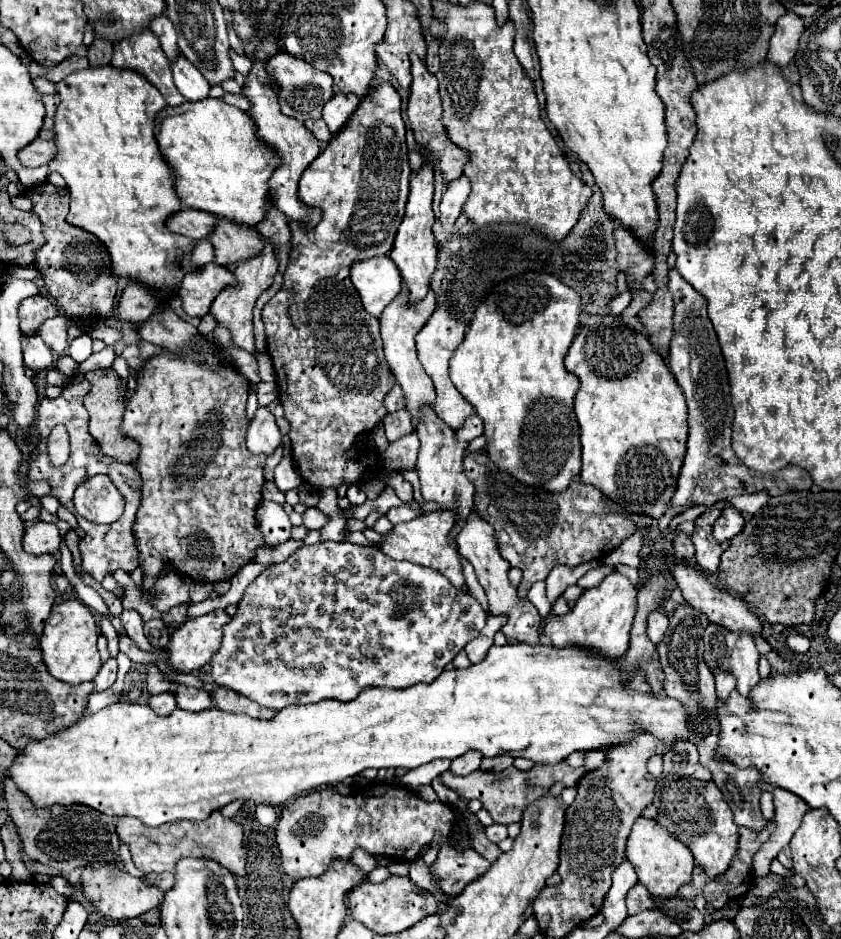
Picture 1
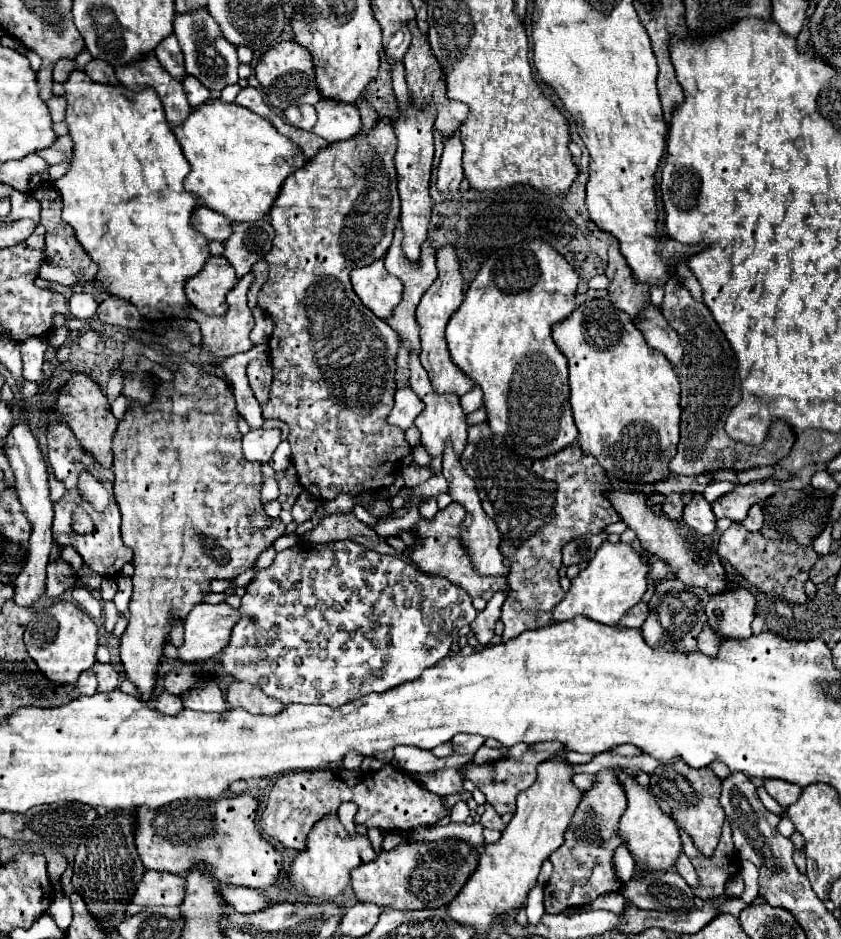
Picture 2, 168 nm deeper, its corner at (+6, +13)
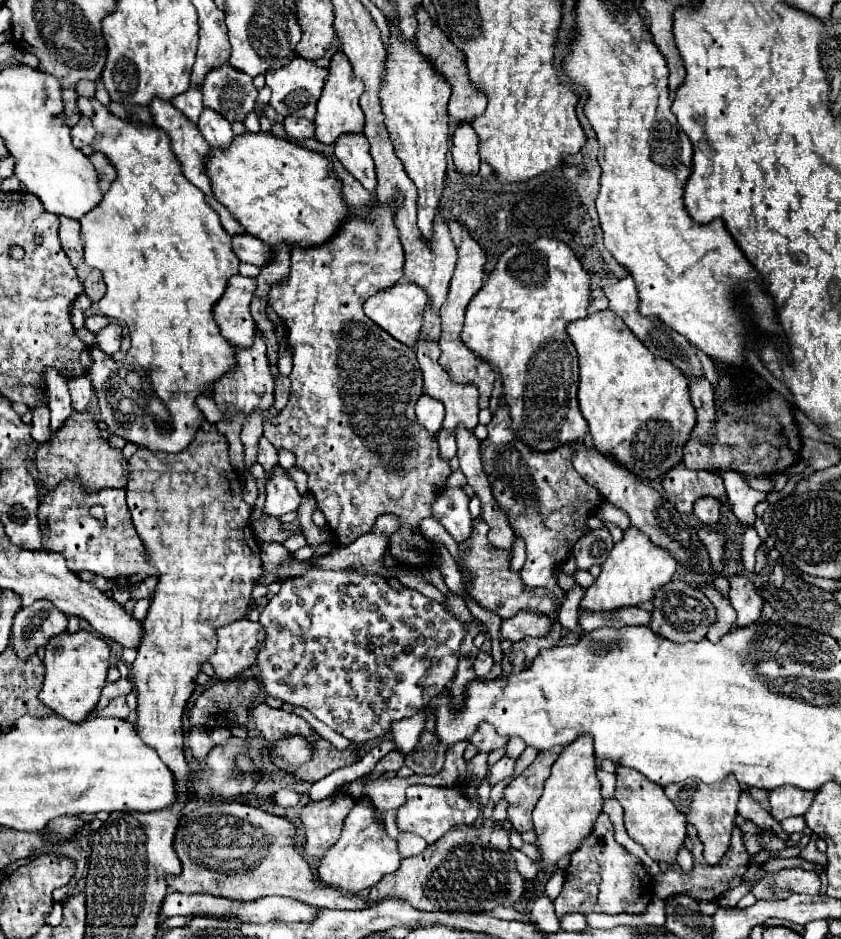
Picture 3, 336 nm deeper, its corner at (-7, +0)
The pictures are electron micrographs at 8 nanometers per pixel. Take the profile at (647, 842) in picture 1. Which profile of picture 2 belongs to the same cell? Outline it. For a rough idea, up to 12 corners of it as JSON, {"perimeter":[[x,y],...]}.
{"perimeter":[[619,769],[619,835],[643,871],[669,871],[679,827],[653,793]]}

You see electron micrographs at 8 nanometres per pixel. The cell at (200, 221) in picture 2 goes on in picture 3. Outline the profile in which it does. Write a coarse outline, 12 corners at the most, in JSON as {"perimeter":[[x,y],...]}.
{"perimeter":[[250,234],[232,236],[234,254],[242,262],[264,266],[270,246]]}

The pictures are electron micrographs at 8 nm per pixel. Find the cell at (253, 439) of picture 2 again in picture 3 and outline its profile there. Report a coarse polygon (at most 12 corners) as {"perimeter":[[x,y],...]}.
{"perimeter":[[282,466],[266,478],[264,510],[274,516],[294,512],[300,494]]}

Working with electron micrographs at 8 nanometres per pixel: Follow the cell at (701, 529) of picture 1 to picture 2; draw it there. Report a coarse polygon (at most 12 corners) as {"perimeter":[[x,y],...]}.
{"perimeter":[[703,495],[683,509],[683,521],[701,535],[717,527],[711,505]]}

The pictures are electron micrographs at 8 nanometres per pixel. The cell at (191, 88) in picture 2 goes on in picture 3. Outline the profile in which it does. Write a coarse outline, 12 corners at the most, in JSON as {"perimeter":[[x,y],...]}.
{"perimeter":[[210,108],[198,128],[210,148],[226,148],[234,136],[230,122]]}

